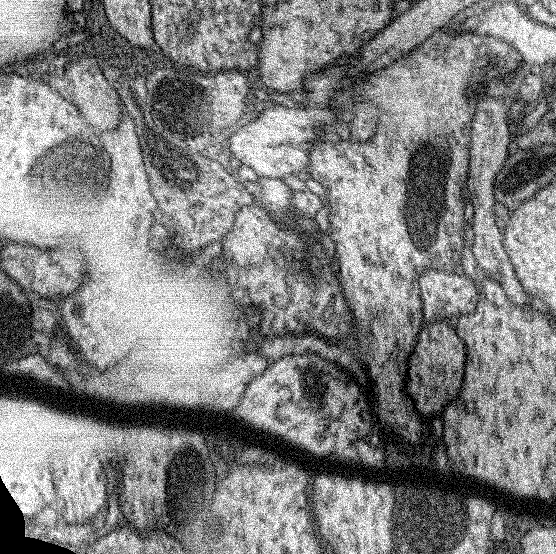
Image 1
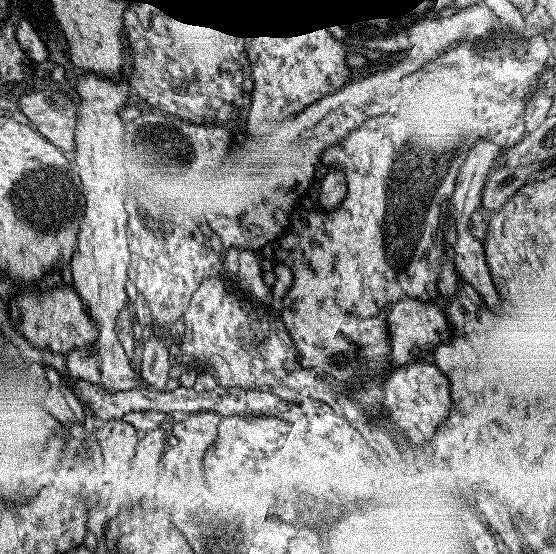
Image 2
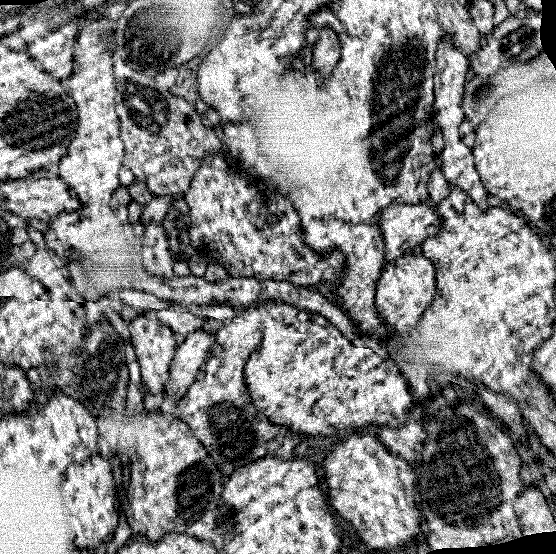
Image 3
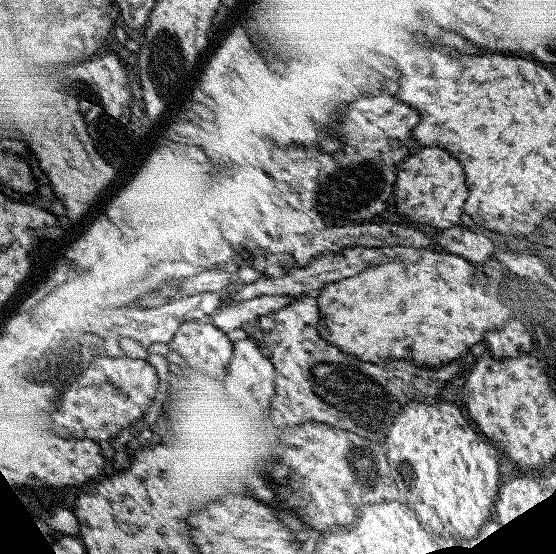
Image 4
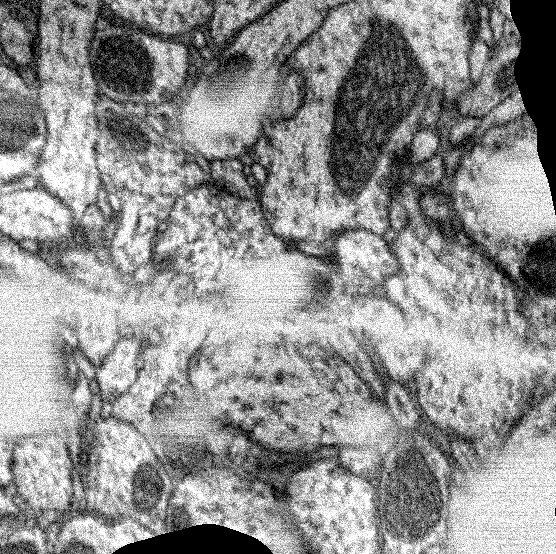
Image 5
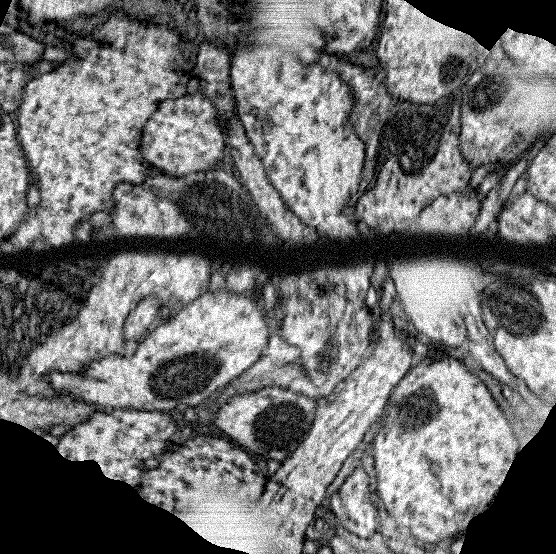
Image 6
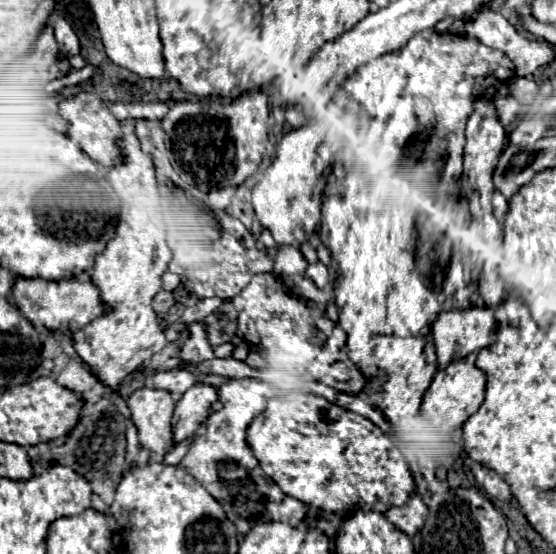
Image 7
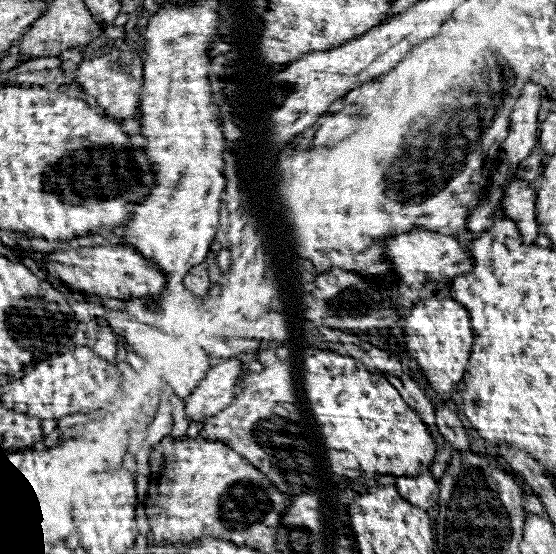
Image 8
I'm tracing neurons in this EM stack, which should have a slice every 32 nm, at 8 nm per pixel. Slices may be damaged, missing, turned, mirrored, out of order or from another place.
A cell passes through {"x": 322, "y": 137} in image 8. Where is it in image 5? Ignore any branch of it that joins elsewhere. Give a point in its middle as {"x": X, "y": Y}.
{"x": 292, "y": 91}

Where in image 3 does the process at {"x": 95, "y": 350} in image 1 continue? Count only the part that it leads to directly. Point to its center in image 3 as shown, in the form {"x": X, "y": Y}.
{"x": 91, "y": 168}

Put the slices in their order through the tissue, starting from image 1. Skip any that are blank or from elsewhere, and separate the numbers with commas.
1, 7, 3, 2, 8, 5, 4, 6

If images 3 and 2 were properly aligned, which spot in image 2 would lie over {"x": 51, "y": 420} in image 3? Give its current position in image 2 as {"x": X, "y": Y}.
{"x": 39, "y": 513}

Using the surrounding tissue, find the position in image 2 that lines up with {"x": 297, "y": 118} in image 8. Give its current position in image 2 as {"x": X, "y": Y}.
{"x": 296, "y": 182}

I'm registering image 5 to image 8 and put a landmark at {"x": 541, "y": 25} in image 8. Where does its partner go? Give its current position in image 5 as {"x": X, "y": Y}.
{"x": 447, "y": 30}

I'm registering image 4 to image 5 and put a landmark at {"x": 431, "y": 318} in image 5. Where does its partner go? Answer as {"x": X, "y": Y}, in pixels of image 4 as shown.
{"x": 474, "y": 132}

